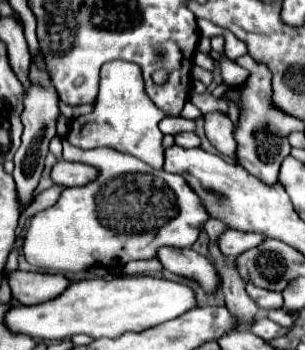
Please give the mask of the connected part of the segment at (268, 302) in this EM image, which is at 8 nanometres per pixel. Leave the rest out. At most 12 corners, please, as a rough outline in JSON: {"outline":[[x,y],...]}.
{"outline":[[247,285],[249,297],[261,309],[279,309],[281,293]]}

